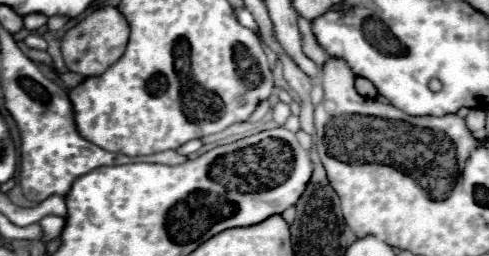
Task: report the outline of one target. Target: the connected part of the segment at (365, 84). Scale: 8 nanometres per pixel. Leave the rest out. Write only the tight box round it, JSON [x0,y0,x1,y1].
[355,77,377,99]

